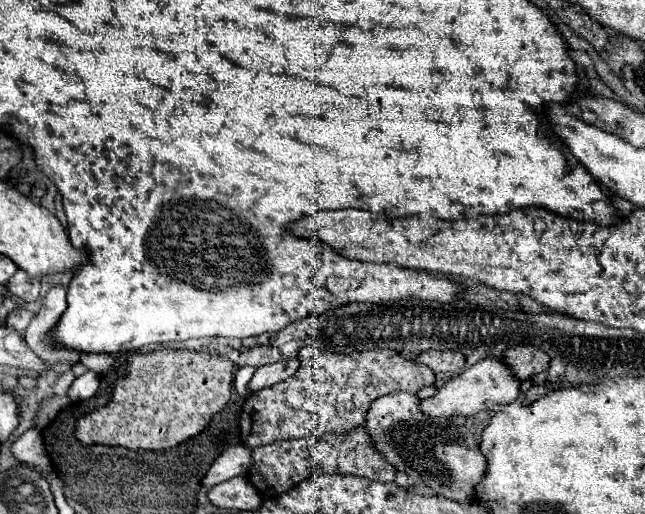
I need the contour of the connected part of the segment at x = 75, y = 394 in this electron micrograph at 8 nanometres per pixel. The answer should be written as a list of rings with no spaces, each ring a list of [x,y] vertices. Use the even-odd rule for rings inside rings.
[[[88,370],[88,372],[84,372],[82,376],[78,376],[78,378],[70,384],[70,388],[68,388],[68,398],[70,398],[72,402],[88,400],[88,398],[92,398],[92,396],[98,392],[98,388],[100,388],[100,378],[98,378],[98,374],[92,372],[92,370]]]

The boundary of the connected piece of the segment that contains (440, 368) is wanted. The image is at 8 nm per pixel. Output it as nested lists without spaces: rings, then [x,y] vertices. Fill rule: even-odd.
[[[432,350],[432,352],[422,352],[418,362],[430,366],[434,372],[448,372],[456,374],[464,370],[464,354],[462,352],[452,352],[452,350]]]

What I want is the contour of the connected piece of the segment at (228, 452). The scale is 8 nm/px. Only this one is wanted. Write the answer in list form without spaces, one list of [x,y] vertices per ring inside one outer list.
[[[230,446],[226,448],[210,466],[206,476],[202,478],[204,488],[212,488],[228,478],[244,476],[248,472],[248,466],[252,464],[252,452],[246,446]]]

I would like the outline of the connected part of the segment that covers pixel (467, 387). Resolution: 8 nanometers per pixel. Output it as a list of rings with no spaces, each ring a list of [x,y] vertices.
[[[490,358],[490,360],[480,360],[472,368],[464,370],[458,376],[452,376],[444,386],[436,390],[434,396],[420,400],[420,410],[426,416],[432,418],[450,418],[450,416],[460,416],[460,414],[478,414],[482,410],[490,410],[496,404],[508,404],[518,398],[520,382],[514,378],[514,374],[504,366],[502,360]]]

